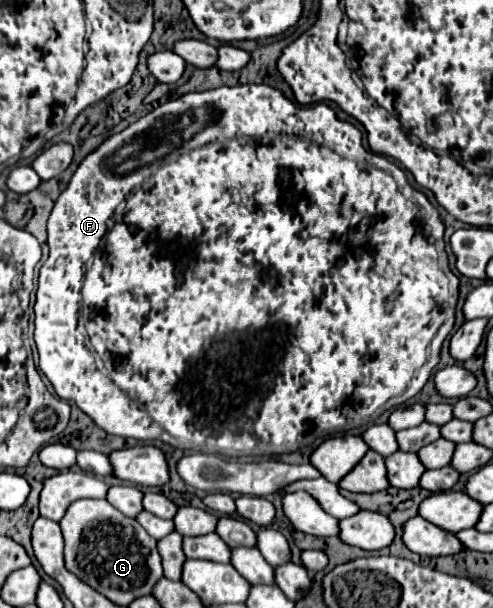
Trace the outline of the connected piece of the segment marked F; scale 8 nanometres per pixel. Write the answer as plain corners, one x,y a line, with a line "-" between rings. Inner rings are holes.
242,84
168,100
120,134
102,142
82,160
48,218
50,254
38,278
34,340
40,354
38,366
54,386
54,392
62,400
74,402
108,434
136,440
162,440
180,450
234,458
276,456
312,446
324,438
368,424
372,414
384,406
390,410
416,396
440,360
442,342
452,332
458,278
448,272
446,258
440,258
446,254
442,240
444,224
436,208
422,192
410,188
404,172
396,164
380,154
368,152
360,140
362,134
350,122
338,120
326,104
302,108
276,88
-
152,128
160,128
160,146
166,146
156,160
142,156
150,148
142,132
-
424,224
436,242
426,234
-
174,244
180,244
178,250
170,248

